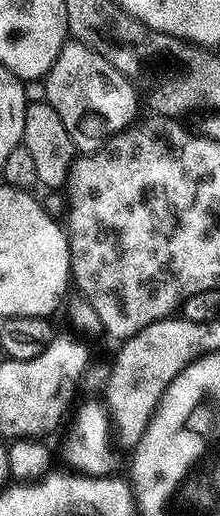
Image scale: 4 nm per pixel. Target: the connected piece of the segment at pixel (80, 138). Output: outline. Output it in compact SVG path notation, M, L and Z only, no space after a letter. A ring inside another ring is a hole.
M75 40L64 43L62 52L58 52L58 60L54 60L42 85L44 85L43 97L52 105L54 112L62 116L62 124L66 124L66 132L70 132L72 142L80 152L98 150L101 146L111 142L116 135L123 134L137 121L136 109L142 106L142 98L136 87L126 76L122 76L122 72L118 72L118 68L102 60L98 52L86 48Z

